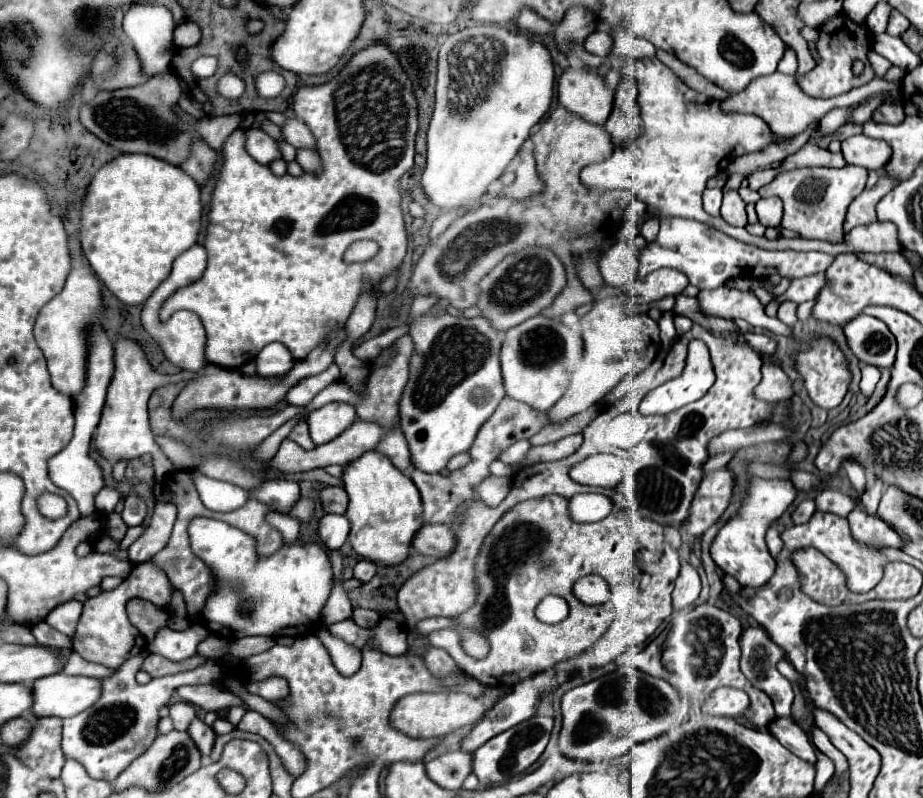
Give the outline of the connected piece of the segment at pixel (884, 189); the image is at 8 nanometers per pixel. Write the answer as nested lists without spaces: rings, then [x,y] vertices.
[[[886,167],[880,171],[880,177],[878,177],[878,183],[872,187],[872,189],[864,189],[854,201],[852,205],[848,207],[848,215],[846,215],[846,221],[844,221],[844,233],[850,233],[854,227],[858,225],[868,225],[872,221],[876,221],[876,213],[874,213],[874,207],[876,203],[896,185],[900,183],[898,179],[890,177],[886,173]]]

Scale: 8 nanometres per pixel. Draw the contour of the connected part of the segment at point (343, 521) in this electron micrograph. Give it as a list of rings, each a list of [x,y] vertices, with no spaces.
[[[322,515],[318,521],[318,535],[328,549],[340,549],[348,537],[350,523],[346,515]]]

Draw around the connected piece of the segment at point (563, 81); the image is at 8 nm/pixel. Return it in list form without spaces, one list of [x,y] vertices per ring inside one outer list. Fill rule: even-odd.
[[[568,69],[558,83],[558,101],[570,113],[594,123],[604,125],[610,117],[614,91],[610,91],[602,77],[584,69]]]

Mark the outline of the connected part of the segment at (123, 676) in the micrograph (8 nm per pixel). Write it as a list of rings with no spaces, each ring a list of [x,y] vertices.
[[[136,655],[128,659],[114,675],[102,681],[102,697],[94,707],[88,707],[80,715],[64,719],[62,731],[62,751],[66,757],[80,761],[88,775],[94,779],[112,781],[122,773],[156,737],[158,709],[170,701],[170,695],[180,685],[200,685],[200,683],[216,683],[224,675],[224,665],[218,661],[208,661],[192,671],[184,671],[178,675],[166,675],[152,679],[146,685],[140,685],[134,675],[138,673],[144,657]]]

